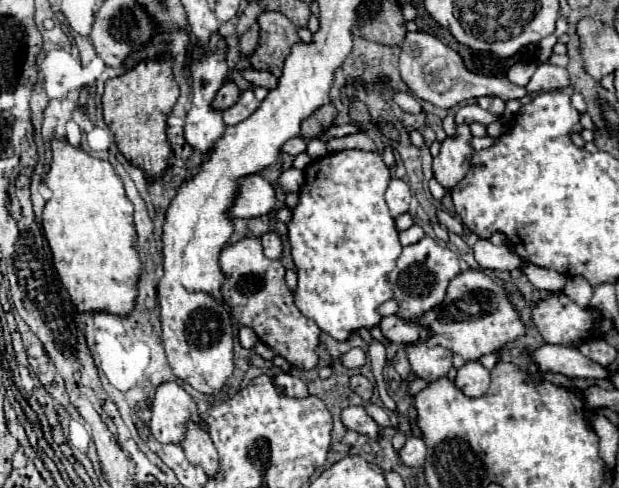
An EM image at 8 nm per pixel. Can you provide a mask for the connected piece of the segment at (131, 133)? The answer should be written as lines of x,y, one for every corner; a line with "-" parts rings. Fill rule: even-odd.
161,56
155,60
141,60
125,74
111,78
105,82
103,94
103,118
105,124
115,134
115,142
119,152
143,168
151,176
161,176
167,170
167,158
171,154
171,146
165,136
167,116
179,98
179,86
173,74
173,58

